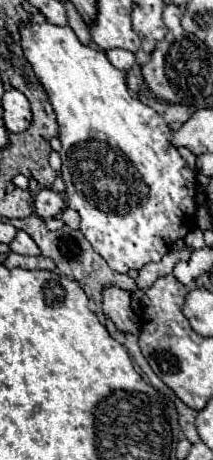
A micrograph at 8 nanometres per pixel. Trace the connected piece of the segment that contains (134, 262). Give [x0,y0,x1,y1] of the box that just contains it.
[21,24,197,272]

